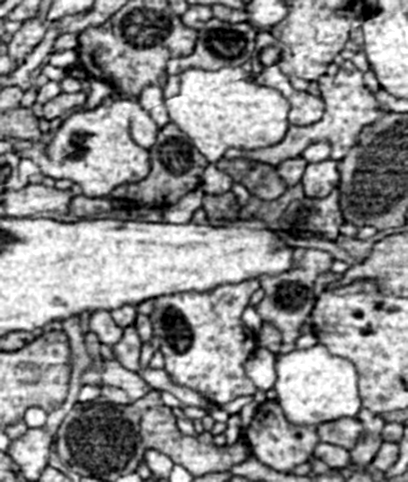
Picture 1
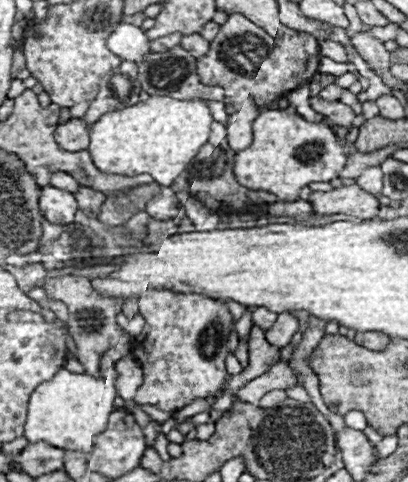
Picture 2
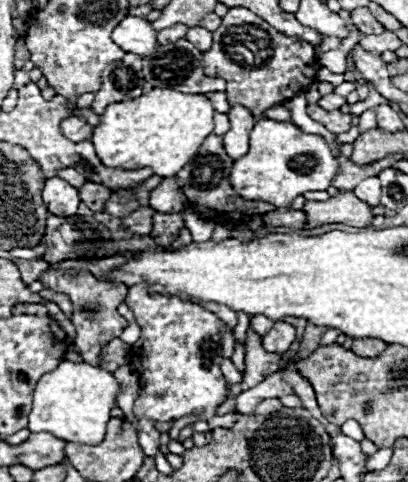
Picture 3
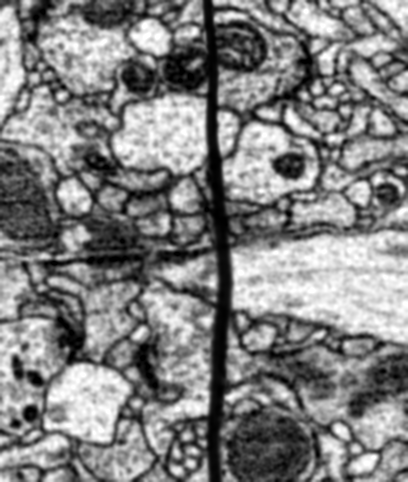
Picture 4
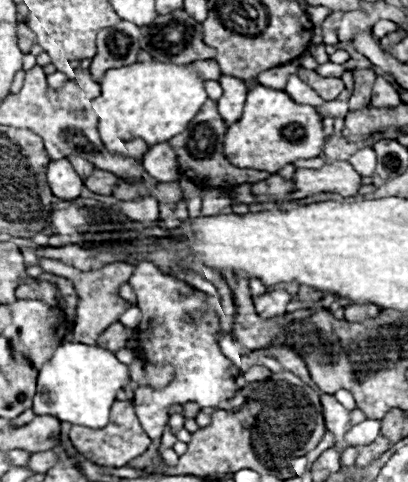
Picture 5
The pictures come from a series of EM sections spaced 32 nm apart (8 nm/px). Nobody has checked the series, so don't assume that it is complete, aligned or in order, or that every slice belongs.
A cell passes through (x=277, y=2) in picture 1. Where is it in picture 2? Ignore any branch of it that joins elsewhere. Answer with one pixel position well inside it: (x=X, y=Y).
(x=129, y=44)

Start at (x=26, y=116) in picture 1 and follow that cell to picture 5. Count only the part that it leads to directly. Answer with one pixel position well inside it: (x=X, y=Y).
(x=361, y=125)

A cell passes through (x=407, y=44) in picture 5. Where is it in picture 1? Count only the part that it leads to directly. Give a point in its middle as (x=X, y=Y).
(x=4, y=65)

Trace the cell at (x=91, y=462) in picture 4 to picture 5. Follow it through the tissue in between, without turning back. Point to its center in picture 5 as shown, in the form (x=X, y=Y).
(x=123, y=440)

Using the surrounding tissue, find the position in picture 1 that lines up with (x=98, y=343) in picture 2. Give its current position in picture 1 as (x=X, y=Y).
(x=284, y=317)

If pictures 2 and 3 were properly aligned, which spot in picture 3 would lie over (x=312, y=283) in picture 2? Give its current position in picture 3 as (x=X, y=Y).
(x=309, y=292)

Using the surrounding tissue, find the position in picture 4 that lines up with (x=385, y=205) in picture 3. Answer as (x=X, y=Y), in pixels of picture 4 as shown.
(x=375, y=205)

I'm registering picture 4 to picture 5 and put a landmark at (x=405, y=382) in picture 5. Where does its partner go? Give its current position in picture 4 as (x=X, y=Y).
(x=403, y=414)

